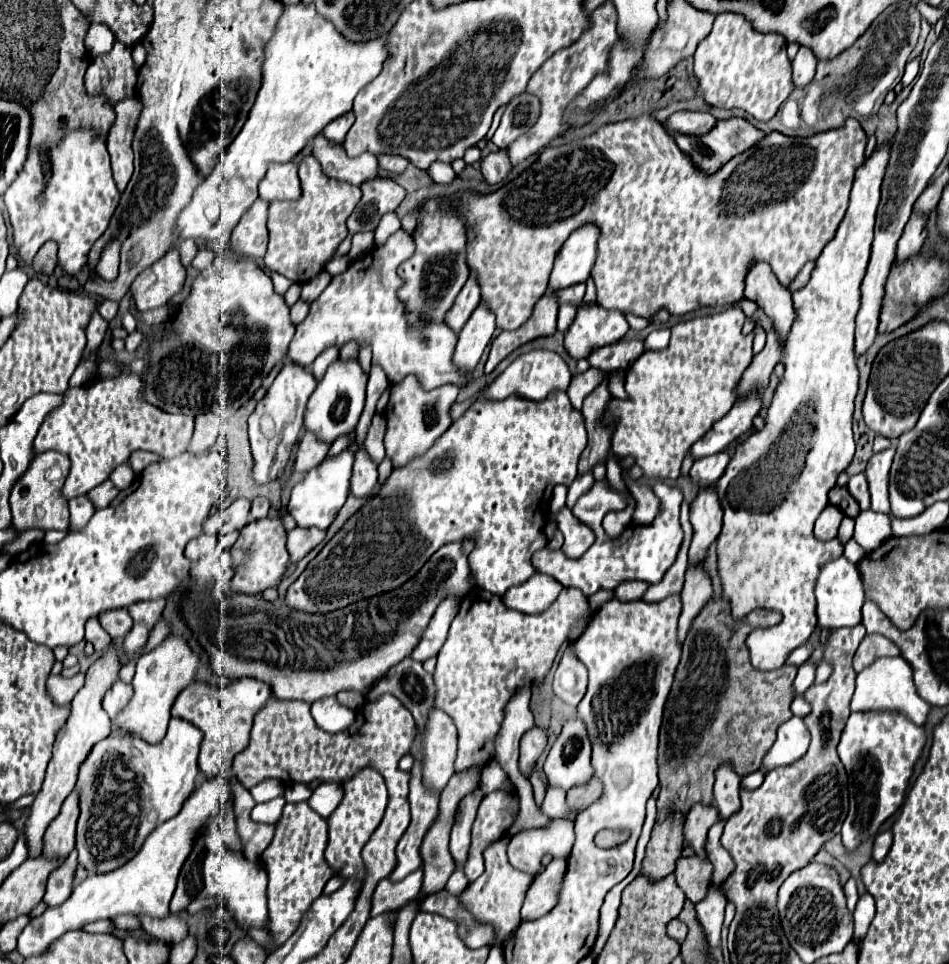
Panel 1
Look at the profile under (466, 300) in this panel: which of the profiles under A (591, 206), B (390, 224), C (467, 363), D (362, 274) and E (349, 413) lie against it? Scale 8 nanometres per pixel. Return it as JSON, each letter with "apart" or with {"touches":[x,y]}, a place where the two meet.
{"A":{"touches":[478,284]},"B":"apart","C":{"touches":[469,317]},"D":{"touches":[450,328]},"E":"apart"}

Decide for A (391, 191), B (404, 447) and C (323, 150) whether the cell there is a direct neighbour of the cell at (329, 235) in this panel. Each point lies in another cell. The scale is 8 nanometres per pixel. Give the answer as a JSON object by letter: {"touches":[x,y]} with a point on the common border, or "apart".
{"A":{"touches":[354,208]},"B":"apart","C":{"touches":[331,177]}}

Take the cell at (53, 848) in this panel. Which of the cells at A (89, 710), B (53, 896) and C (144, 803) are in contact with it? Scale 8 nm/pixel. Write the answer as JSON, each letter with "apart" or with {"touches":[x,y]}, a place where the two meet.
{"A":{"touches":[53,819]},"B":{"touches":[68,854]},"C":{"touches":[77,817]}}

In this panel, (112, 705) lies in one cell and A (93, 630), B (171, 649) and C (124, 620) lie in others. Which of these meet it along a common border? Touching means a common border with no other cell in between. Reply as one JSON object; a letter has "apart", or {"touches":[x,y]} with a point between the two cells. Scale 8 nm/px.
{"A":"apart","B":{"touches":[127,703]},"C":"apart"}

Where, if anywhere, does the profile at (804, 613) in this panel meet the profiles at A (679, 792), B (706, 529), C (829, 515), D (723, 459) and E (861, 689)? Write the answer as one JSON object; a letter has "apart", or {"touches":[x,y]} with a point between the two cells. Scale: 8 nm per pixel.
{"A":{"touches":[759,629]},"B":{"touches":[722,511]},"C":{"touches":[814,524]},"D":{"touches":[725,469]},"E":"apart"}

